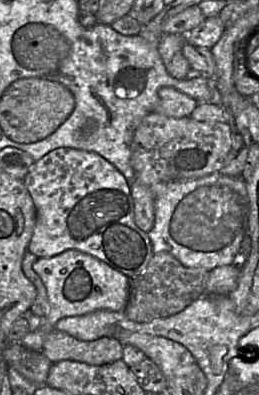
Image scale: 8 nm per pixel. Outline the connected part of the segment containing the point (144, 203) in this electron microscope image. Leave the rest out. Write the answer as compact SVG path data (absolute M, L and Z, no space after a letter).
M156 112L146 115L136 128L131 143L130 164L135 180L130 185L134 202L134 219L148 233L155 221L155 197L151 187L156 183L183 182L219 172L232 146L228 123L198 122L190 117L175 118Z

